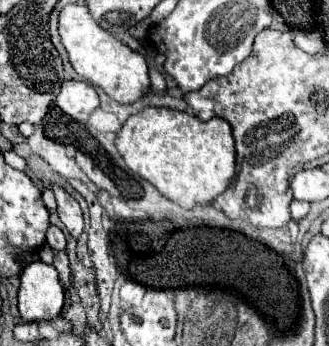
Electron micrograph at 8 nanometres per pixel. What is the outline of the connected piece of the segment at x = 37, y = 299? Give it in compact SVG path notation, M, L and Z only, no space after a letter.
M29 263L21 273L19 315L23 323L53 321L63 309L63 285L53 265Z

